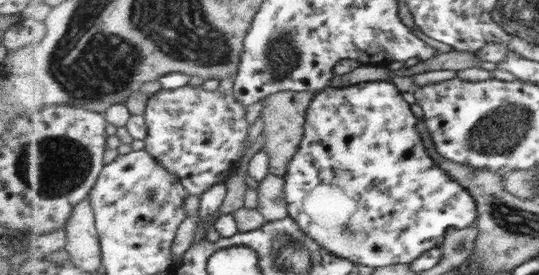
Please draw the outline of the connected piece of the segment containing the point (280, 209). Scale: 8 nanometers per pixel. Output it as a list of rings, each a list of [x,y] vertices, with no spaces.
[[[270,173],[262,180],[257,189],[259,206],[257,210],[268,221],[280,221],[289,217],[288,199],[286,199],[284,176]]]

